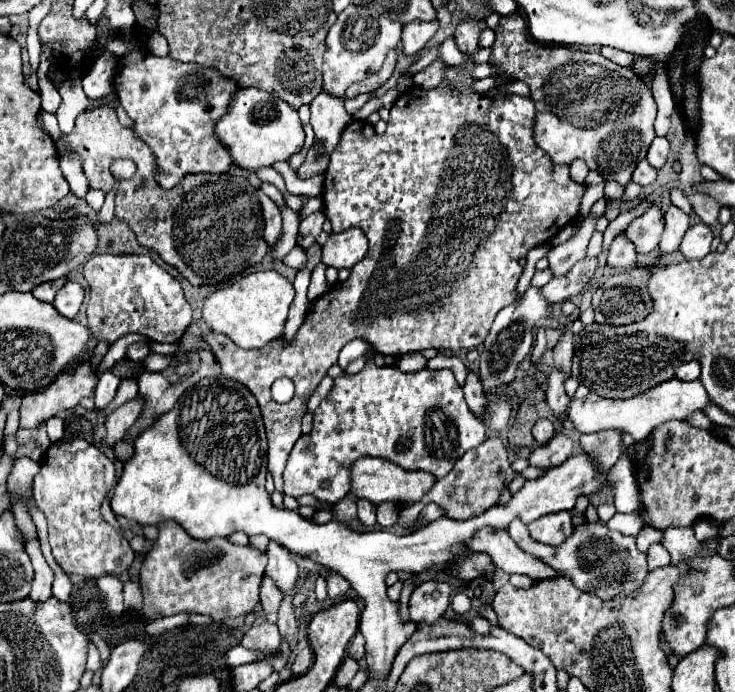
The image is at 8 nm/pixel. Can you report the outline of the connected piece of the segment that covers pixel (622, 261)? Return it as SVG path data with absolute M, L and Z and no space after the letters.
M620 231L608 251L608 265L614 269L624 269L636 263L636 251L634 251L634 243L626 237L624 231Z

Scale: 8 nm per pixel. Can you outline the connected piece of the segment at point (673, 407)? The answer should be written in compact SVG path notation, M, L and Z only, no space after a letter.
M668 379L656 387L652 387L646 393L640 393L636 397L630 399L606 399L600 397L596 393L590 393L584 399L572 399L568 409L566 409L566 417L574 423L574 427L580 433L596 433L596 431L604 431L604 429L620 429L624 433L630 433L634 437L634 441L642 441L644 437L650 435L650 431L666 421L672 419L684 419L688 417L692 411L702 409L708 405L708 395L704 391L704 385L696 379L696 381L680 381L680 379Z

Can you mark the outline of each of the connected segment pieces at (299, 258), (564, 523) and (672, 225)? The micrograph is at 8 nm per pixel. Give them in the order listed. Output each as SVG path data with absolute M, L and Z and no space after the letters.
M294 247L294 249L284 257L284 263L286 263L288 267L300 269L300 267L304 267L304 265L308 263L308 255L306 255L306 251L304 251L302 247Z
M560 511L556 515L544 515L536 523L528 525L530 537L544 545L562 545L574 531L570 511Z
M670 205L664 213L664 233L662 233L662 239L660 239L660 249L664 253L676 251L688 227L690 227L688 215L682 209Z

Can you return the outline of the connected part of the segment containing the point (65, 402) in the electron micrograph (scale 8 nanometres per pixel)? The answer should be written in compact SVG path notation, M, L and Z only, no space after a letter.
M82 363L74 373L60 373L44 391L22 397L20 427L34 429L46 417L76 407L80 399L92 395L94 385L94 373L90 373L88 363Z

